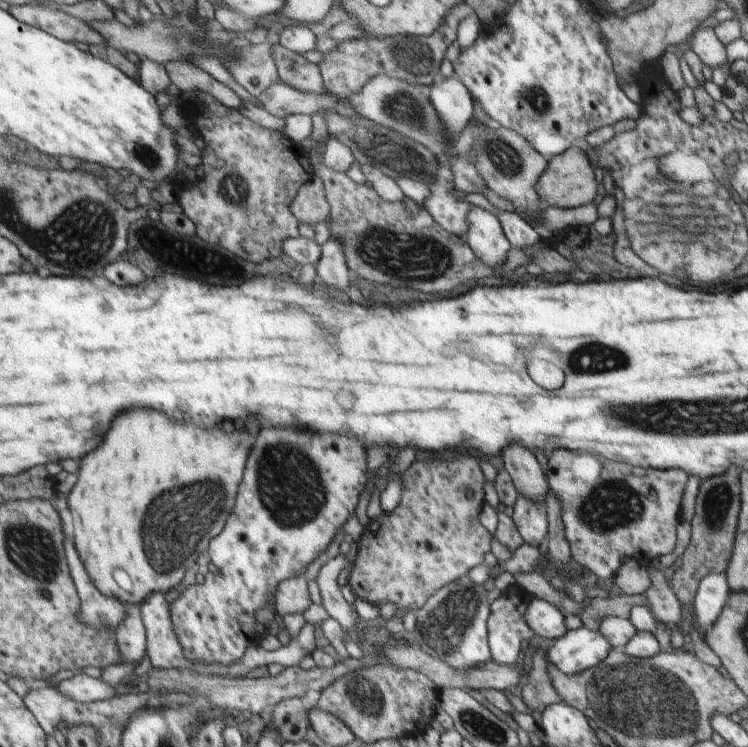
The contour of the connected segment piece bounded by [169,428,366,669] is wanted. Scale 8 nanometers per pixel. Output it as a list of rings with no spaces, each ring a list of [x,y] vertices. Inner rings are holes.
[[[262,428],[258,434],[254,446],[252,446],[252,456],[248,456],[248,472],[244,472],[243,482],[240,483],[239,495],[235,498],[235,506],[232,507],[227,516],[224,528],[218,536],[213,536],[206,553],[214,566],[218,569],[216,573],[208,572],[205,575],[204,583],[186,587],[185,591],[176,600],[169,604],[171,623],[175,638],[183,648],[185,657],[193,664],[204,664],[207,669],[210,665],[225,665],[228,667],[234,664],[236,660],[242,659],[242,652],[250,646],[250,642],[256,642],[256,617],[257,611],[260,611],[267,605],[274,606],[274,596],[279,588],[279,584],[294,576],[300,576],[306,570],[308,564],[312,564],[320,554],[328,550],[330,542],[334,540],[336,532],[346,524],[346,521],[352,514],[354,508],[358,506],[360,492],[364,490],[366,484],[366,450],[364,445],[356,438],[344,438],[344,435],[338,436],[332,434],[316,434],[316,432],[298,432],[296,428],[284,428],[284,430],[274,430],[274,428]]]

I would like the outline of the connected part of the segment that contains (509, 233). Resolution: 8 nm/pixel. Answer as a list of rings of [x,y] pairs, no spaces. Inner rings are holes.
[[[512,210],[499,211],[497,217],[512,247],[524,250],[542,239],[532,225]]]

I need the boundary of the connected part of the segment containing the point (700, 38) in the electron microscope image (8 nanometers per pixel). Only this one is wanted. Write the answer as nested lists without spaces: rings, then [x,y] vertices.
[[[714,27],[695,28],[690,36],[690,46],[704,65],[707,64],[713,69],[724,66],[727,62],[725,44],[718,40]]]

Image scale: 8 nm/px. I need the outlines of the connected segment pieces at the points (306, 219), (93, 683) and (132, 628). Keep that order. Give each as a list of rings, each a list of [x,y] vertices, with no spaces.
[[[313,175],[303,184],[299,195],[291,200],[290,209],[300,222],[312,226],[326,220],[331,205],[328,204],[320,175]]]
[[[78,672],[72,679],[59,682],[56,688],[69,699],[79,703],[94,703],[96,701],[114,700],[116,688],[106,684],[104,680],[93,678],[83,672]]]
[[[137,605],[129,606],[129,615],[126,622],[116,632],[119,639],[121,658],[123,662],[141,662],[146,652],[146,633],[141,610]]]

